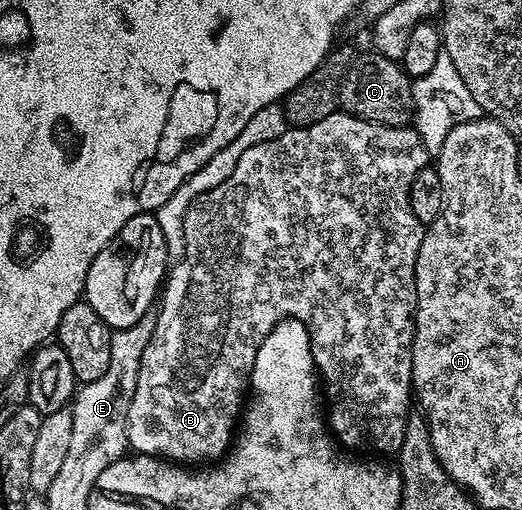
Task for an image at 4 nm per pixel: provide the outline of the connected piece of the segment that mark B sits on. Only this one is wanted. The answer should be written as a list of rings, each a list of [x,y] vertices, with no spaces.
[[[343,113],[328,115],[322,121],[318,121],[309,127],[292,127],[284,131],[282,137],[278,137],[274,141],[266,141],[262,145],[254,145],[250,149],[246,149],[242,153],[242,157],[238,157],[238,165],[234,165],[234,173],[230,173],[230,177],[226,177],[226,181],[222,181],[222,185],[218,185],[214,189],[210,189],[206,193],[199,195],[184,215],[184,255],[175,266],[167,272],[166,282],[162,287],[162,298],[159,300],[158,310],[156,311],[154,337],[150,337],[150,345],[146,345],[146,353],[142,353],[142,365],[138,369],[138,385],[134,389],[134,401],[130,401],[130,413],[128,414],[129,448],[131,448],[133,452],[142,455],[154,455],[161,459],[175,461],[180,465],[200,465],[205,461],[219,460],[221,456],[229,450],[230,444],[233,442],[234,432],[237,430],[238,420],[241,418],[242,408],[246,403],[246,392],[250,387],[254,357],[258,357],[258,349],[262,345],[262,341],[268,336],[270,329],[274,329],[274,325],[278,325],[278,321],[282,321],[283,319],[297,319],[298,321],[302,321],[302,325],[306,325],[308,336],[312,342],[312,356],[316,362],[319,378],[322,380],[323,390],[326,392],[326,411],[330,416],[330,430],[333,436],[335,436],[345,448],[351,449],[356,453],[381,451],[382,454],[388,455],[391,451],[392,454],[399,452],[410,414],[408,403],[410,407],[410,400],[414,395],[412,389],[412,328],[416,317],[416,262],[418,261],[418,249],[422,245],[422,237],[425,233],[425,228],[418,221],[418,217],[414,217],[414,213],[410,209],[410,185],[414,181],[414,177],[418,177],[421,169],[429,166],[429,163],[430,153],[426,149],[426,145],[422,141],[420,134],[411,126],[387,127],[386,125],[378,125],[370,121],[362,121],[358,117],[345,115]]]

